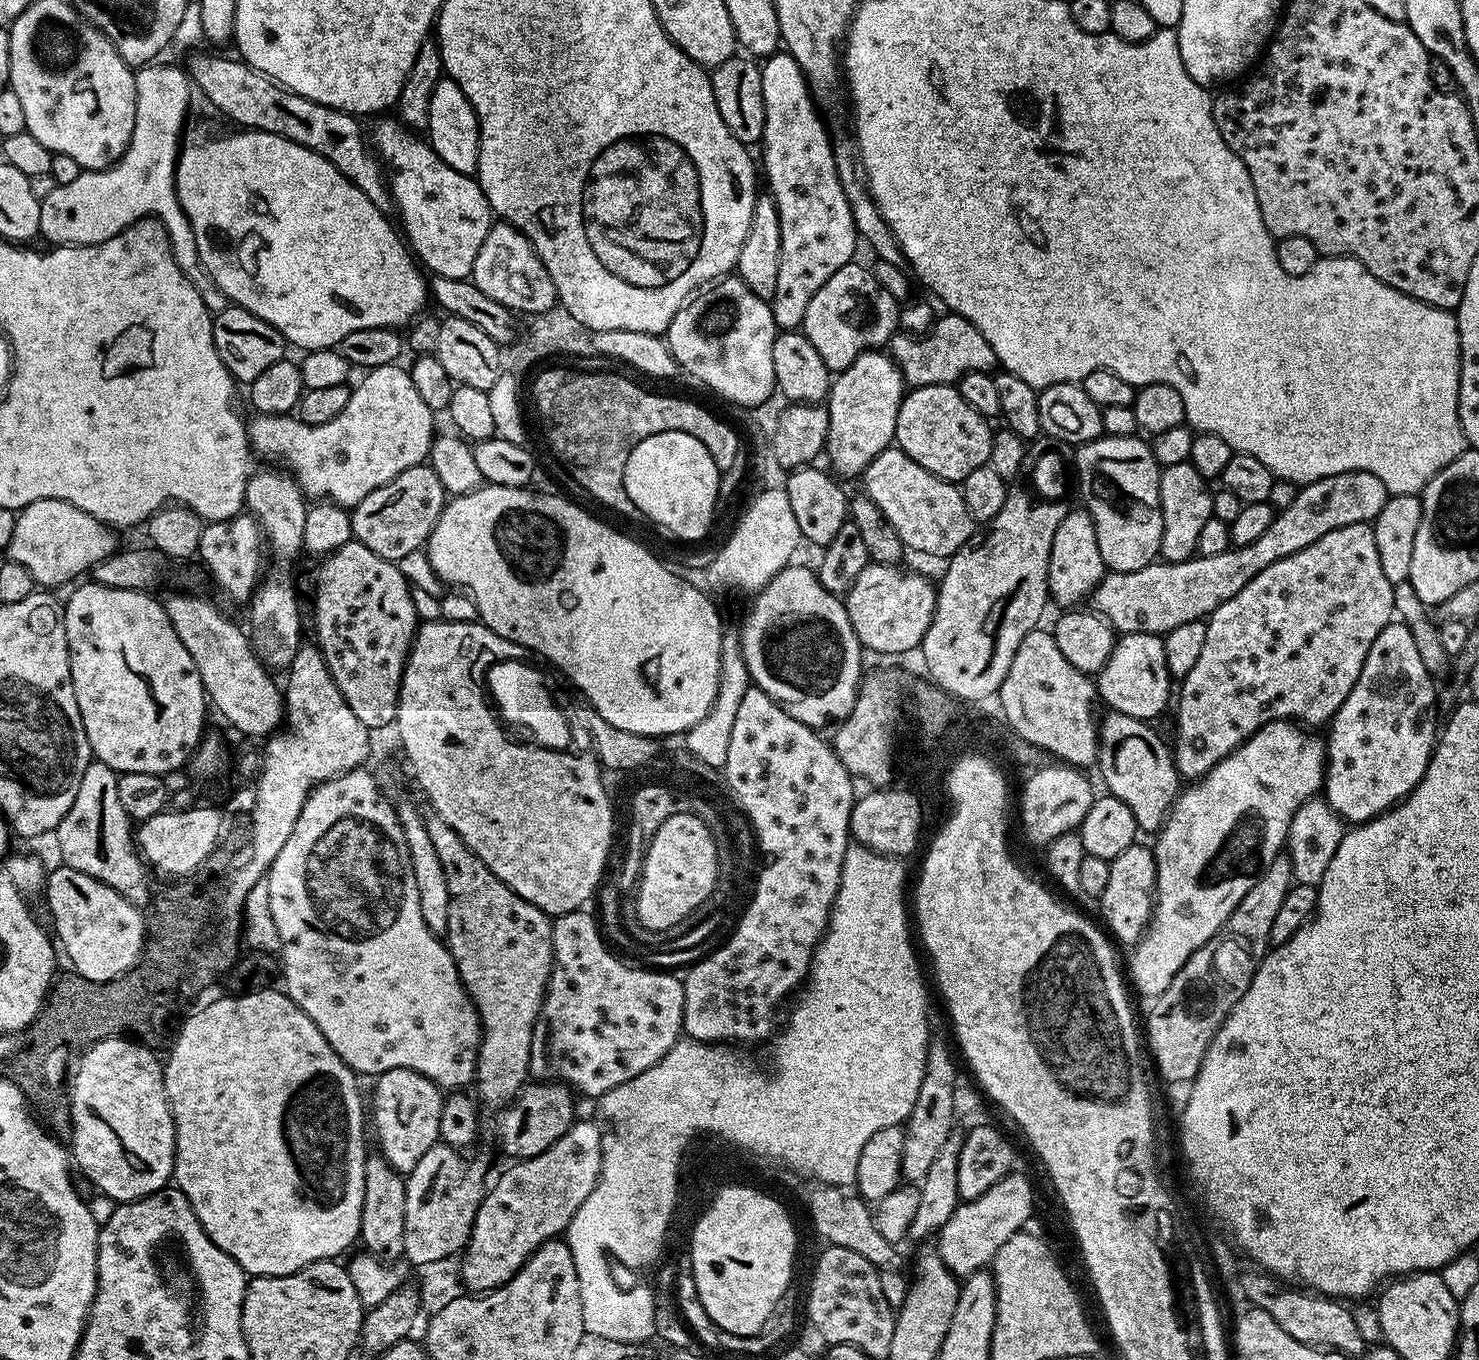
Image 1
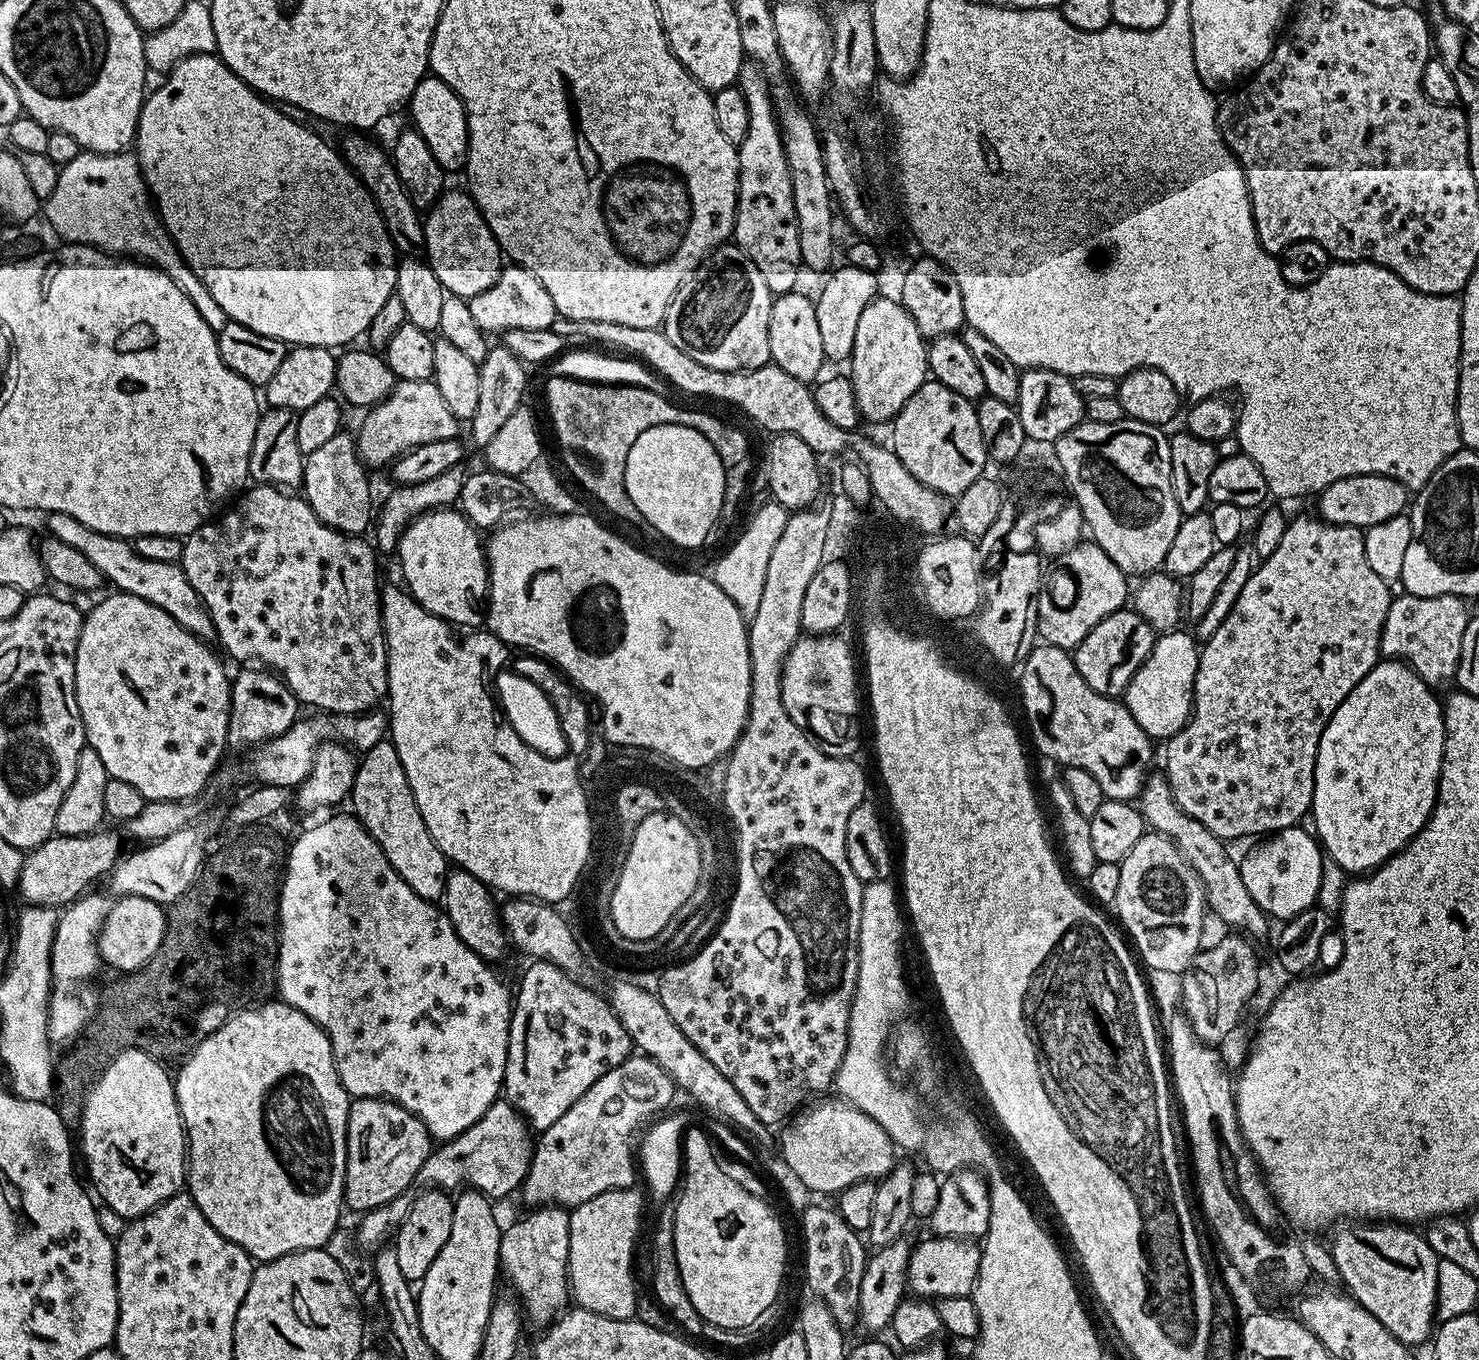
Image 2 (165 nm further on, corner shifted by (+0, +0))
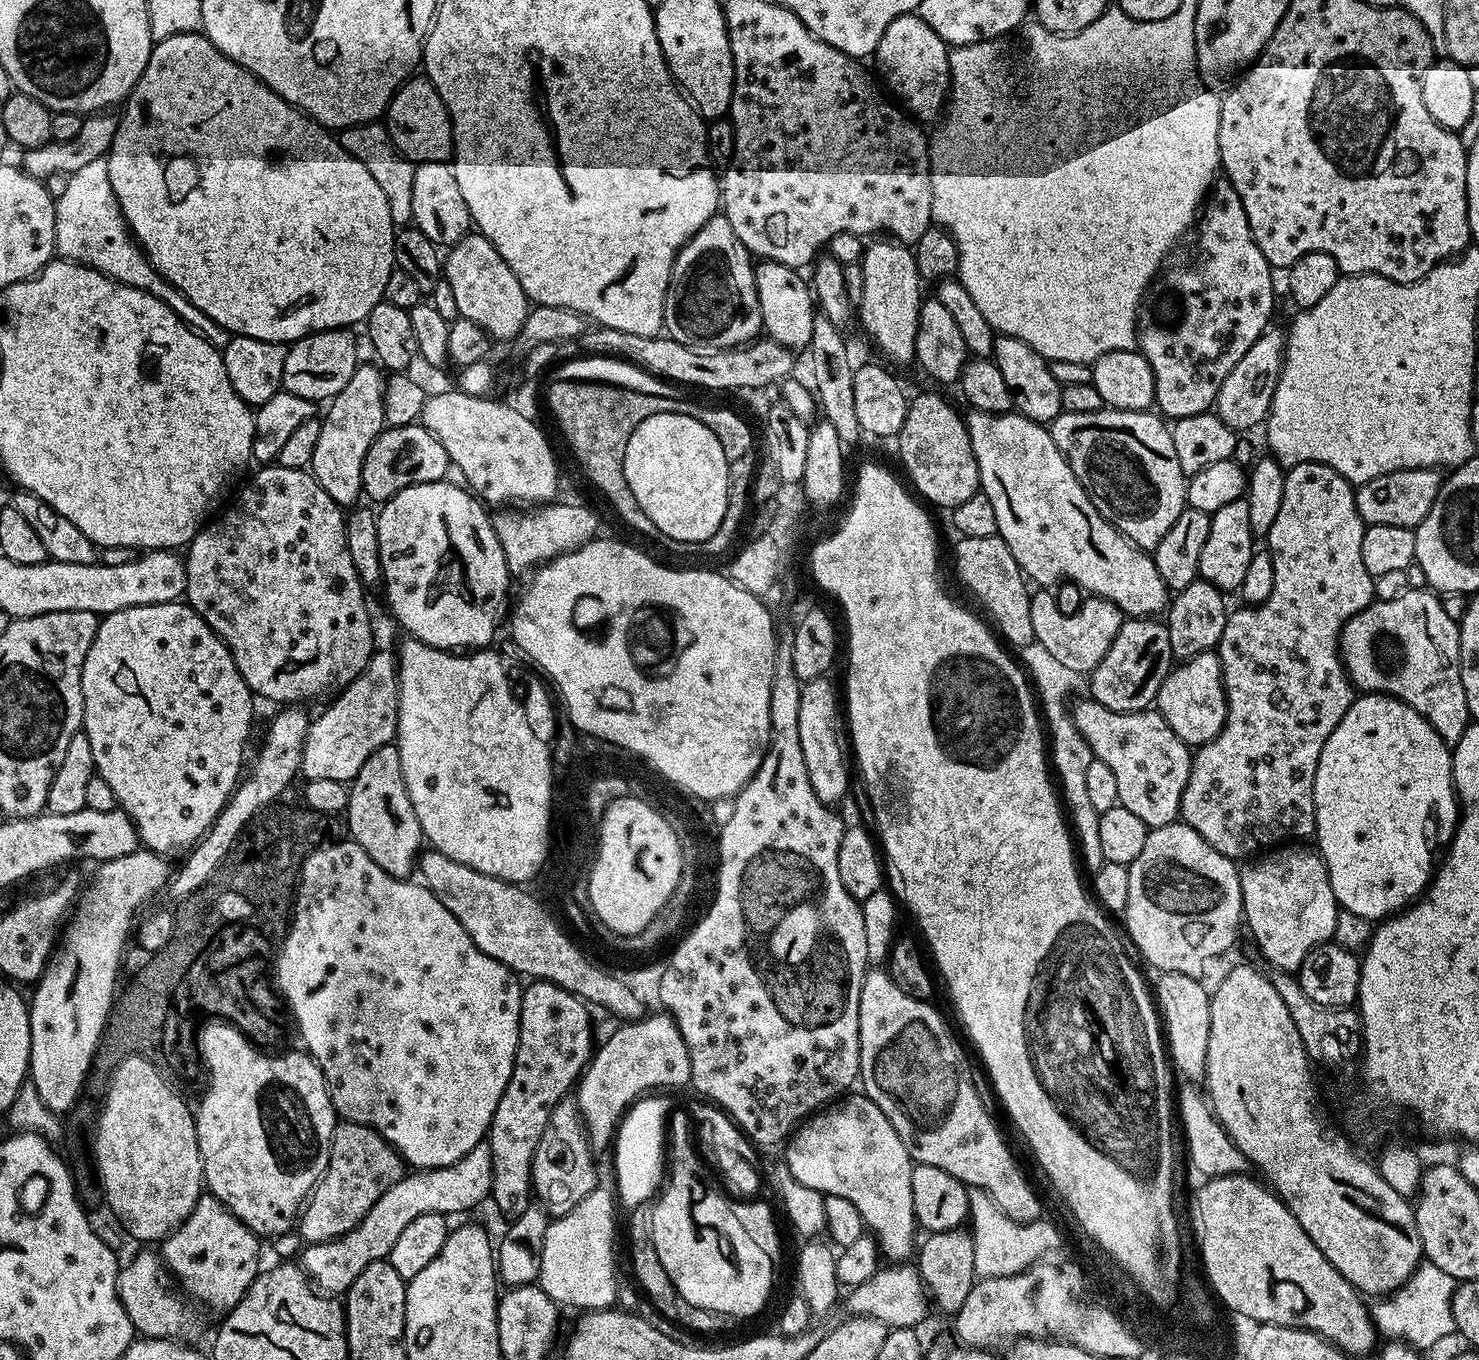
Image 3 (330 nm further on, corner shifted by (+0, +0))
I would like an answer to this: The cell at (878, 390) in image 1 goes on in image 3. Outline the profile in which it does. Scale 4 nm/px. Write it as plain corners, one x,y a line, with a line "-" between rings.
880,238
872,243
865,247
862,261
858,324
864,327
865,334
876,343
885,361
911,365
916,358
914,338
918,334
918,314
922,303
922,281
916,258
911,247
891,238

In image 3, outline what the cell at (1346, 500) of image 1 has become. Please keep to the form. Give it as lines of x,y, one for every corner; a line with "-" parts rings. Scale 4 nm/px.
1407,468
1382,474
1355,489
1356,509
1365,525
1402,526
1414,530
1422,518
1430,514
1430,506
1434,506
1434,498
1438,498
1441,483
1442,476
1436,468

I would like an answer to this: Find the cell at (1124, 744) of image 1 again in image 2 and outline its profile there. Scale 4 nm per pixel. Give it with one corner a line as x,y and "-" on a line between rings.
1163,774
1149,775
1144,782
1144,789
1138,797
1138,807
1144,816
1144,823
1153,832
1159,832
1167,840
1172,840
1174,846
1186,858
1186,862
1198,874
1198,878
1204,884
1204,891
1208,898
1208,908
1224,924
1229,924
1229,929
1249,937
1264,936
1268,932
1269,917
1264,915
1263,910
1256,905
1254,898
1250,898
1250,890
1246,890
1242,882
1240,865
1228,853
1229,845
1219,840
1198,818
1190,818
1174,802
1174,794
1168,785
1168,778

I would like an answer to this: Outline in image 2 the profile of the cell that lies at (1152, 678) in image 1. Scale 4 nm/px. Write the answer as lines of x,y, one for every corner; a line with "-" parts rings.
1173,630
1157,635
1156,644
1150,650
1146,662
1138,666
1130,686
1124,692
1122,703
1134,714
1134,722
1146,730
1153,741
1166,742
1192,716
1194,678
1198,674
1201,645
1191,631

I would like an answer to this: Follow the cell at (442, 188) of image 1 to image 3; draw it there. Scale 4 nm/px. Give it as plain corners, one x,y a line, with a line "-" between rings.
482,234
463,236
447,249
442,260
442,278
450,286
461,317
474,322
493,341
511,342
523,328
530,311
530,298
502,254

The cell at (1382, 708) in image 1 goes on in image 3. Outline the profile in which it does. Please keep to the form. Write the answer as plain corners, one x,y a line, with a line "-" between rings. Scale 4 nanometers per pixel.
1383,694
1357,695
1346,710
1342,722
1338,722
1338,726
1334,726
1334,734
1330,734
1330,738
1326,738
1326,746
1322,746
1322,758
1318,758
1318,770
1314,774
1314,806
1316,807
1316,835
1314,840
1315,843
1320,843
1319,855
1328,868
1328,881
1336,895
1337,905
1343,911
1352,915
1360,915
1371,922
1380,922
1401,910
1407,909
1423,893
1420,891
1423,888
1425,891
1429,887
1434,876
1432,856
1438,848
1443,849
1451,843
1460,817
1458,800
1452,803
1452,812
1448,812
1448,808
1430,808
1430,788
1438,796
1438,784
1452,784
1452,753
1443,738
1416,711
1400,700
1394,700
1391,696

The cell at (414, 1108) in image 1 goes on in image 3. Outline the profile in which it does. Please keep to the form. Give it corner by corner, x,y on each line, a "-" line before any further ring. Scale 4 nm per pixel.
340,1120
330,1146
330,1162
298,1217
301,1238
308,1244
325,1244
354,1230
366,1218
370,1206
404,1175
404,1160
386,1137
365,1124

